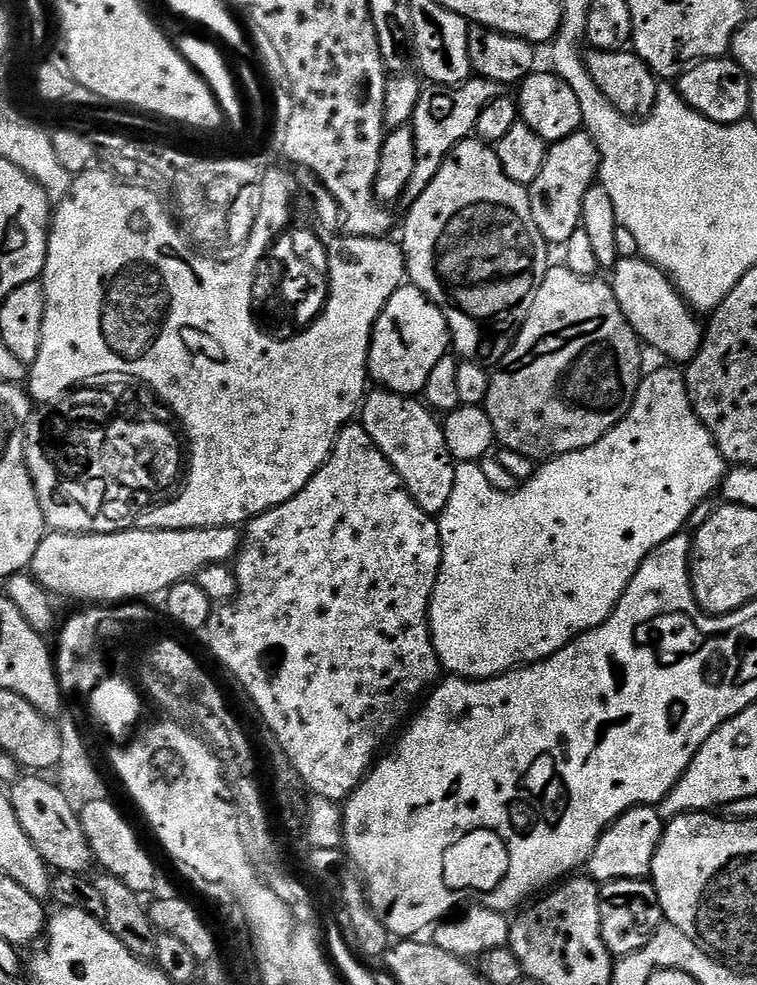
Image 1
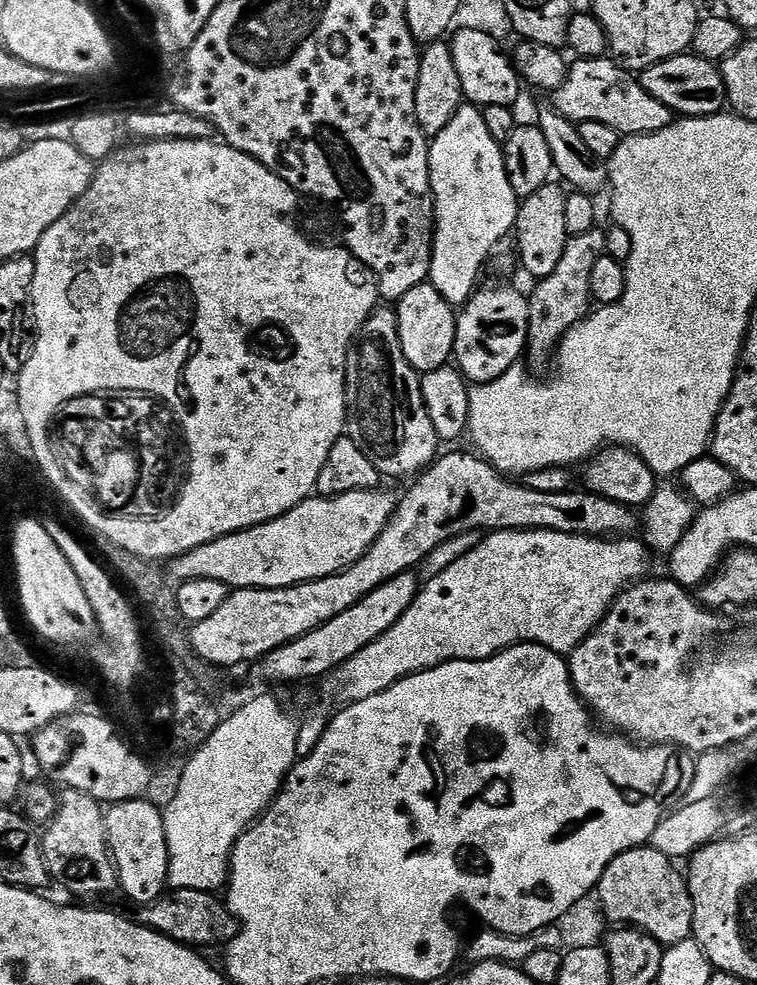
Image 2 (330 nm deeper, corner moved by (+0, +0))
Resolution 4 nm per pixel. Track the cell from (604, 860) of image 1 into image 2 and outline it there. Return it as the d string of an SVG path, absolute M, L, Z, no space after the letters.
M651 846L631 848L618 854L618 858L614 858L610 866L606 866L598 885L598 903L605 919L616 926L639 928L641 932L650 934L659 944L665 946L693 939L694 902L690 898L685 873L681 869L679 872L675 866L677 865L672 858L659 853Z

